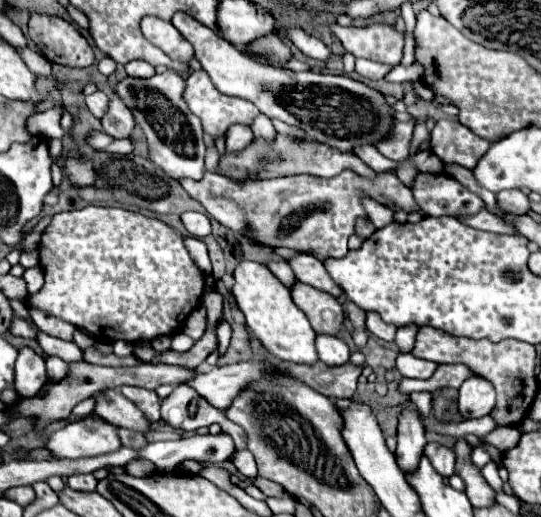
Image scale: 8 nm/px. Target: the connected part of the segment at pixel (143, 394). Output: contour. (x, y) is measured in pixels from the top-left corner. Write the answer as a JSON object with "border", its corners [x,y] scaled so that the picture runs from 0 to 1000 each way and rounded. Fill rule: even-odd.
{"border":[[[226,747],[222,758],[244,774],[274,809],[274,816],[292,816],[296,812],[296,770],[285,754],[270,750],[251,750],[251,747]]]}

